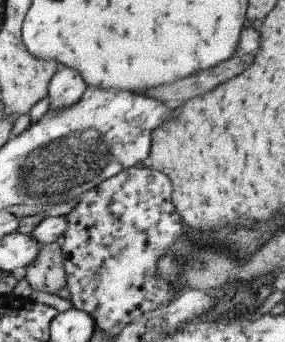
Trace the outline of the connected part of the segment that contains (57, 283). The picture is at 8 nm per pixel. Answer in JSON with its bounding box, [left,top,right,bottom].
[25,244,67,294]

